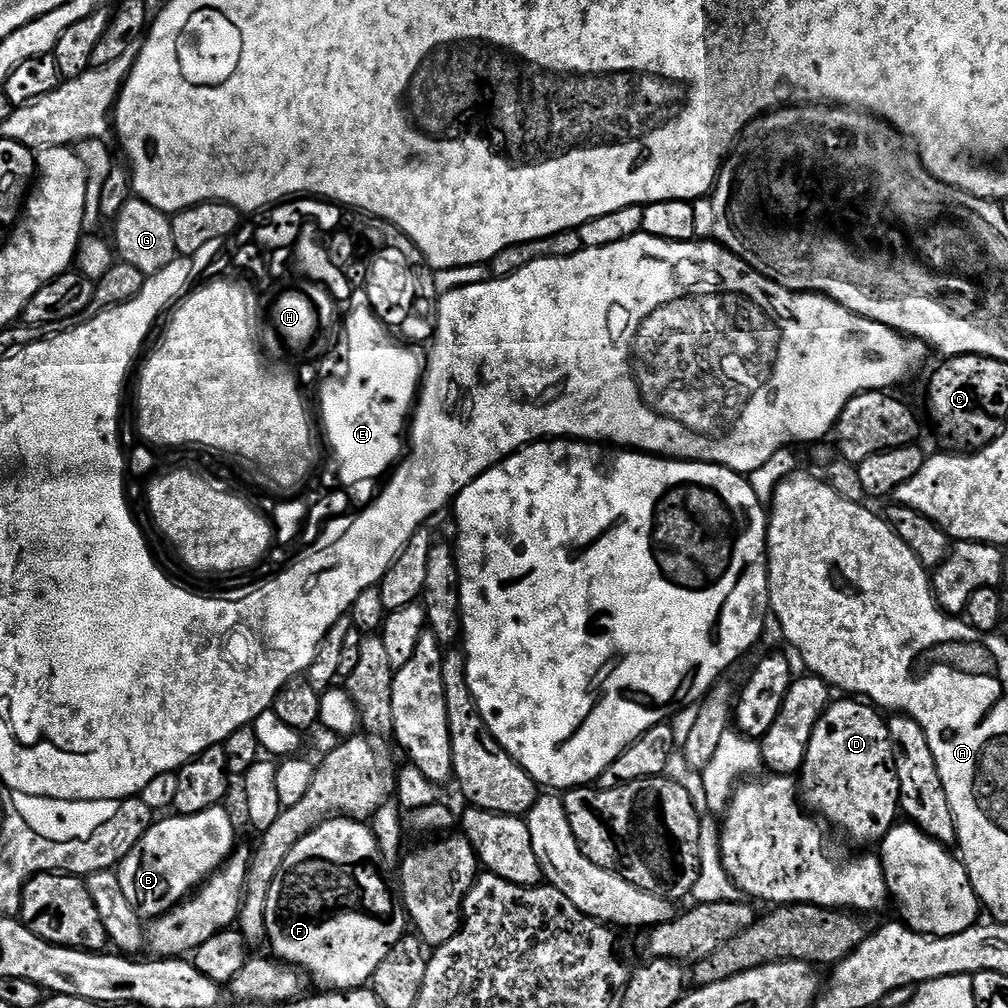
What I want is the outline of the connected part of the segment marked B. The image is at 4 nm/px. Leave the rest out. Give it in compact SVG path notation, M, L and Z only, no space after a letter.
M227 807L202 810L202 814L168 814L157 819L134 850L118 865L122 891L141 917L155 918L187 900L213 872L228 861L237 847L236 828Z

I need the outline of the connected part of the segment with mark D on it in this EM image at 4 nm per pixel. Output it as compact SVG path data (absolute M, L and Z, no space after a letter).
M856 698L840 699L844 700L833 699L829 703L822 718L818 718L818 726L814 726L814 734L810 734L810 746L806 750L804 765L798 773L798 787L803 803L817 817L848 832L849 838L860 844L868 844L871 840L879 842L897 823L900 812L900 787L888 722L871 703Z

